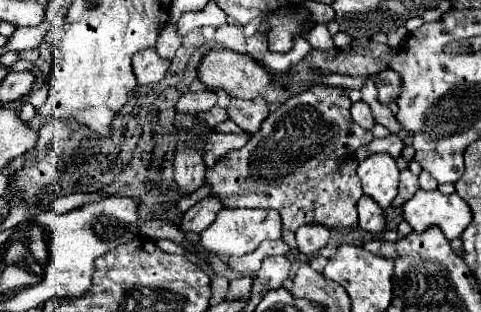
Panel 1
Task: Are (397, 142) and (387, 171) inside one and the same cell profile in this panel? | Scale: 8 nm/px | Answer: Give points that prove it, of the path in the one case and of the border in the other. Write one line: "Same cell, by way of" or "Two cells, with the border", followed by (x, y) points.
Two cells, with the border (359, 161), (364, 161), (369, 155), (377, 153), (390, 154), (390, 156), (393, 156), (396, 159)

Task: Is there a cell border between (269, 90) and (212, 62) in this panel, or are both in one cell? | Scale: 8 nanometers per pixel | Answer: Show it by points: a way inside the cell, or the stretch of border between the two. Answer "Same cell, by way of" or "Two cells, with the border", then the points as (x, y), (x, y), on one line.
Same cell, by way of (241, 78)

